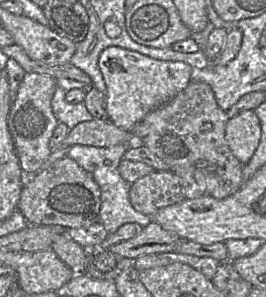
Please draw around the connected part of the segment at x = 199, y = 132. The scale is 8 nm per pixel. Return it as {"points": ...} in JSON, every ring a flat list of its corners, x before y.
{"points":[[191,80,189,85,173,99,152,110,137,122,131,130,131,135,141,138,144,146,169,165,170,170,181,181,185,199,201,196,221,199,233,194,243,183,243,165,233,155,225,139,226,124,229,119,227,111,218,106,211,86,205,82]]}

